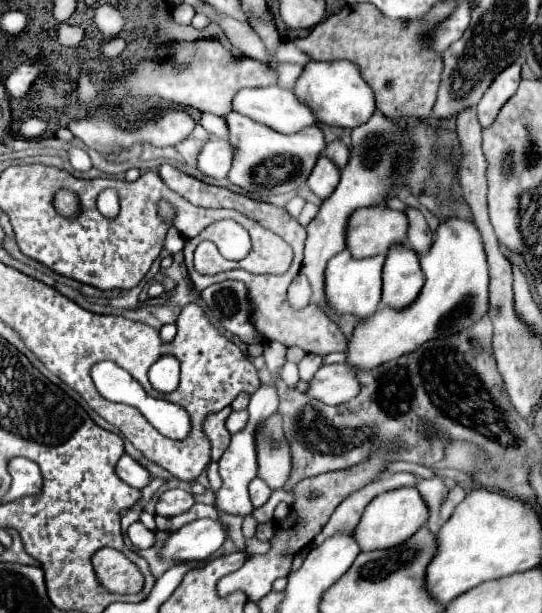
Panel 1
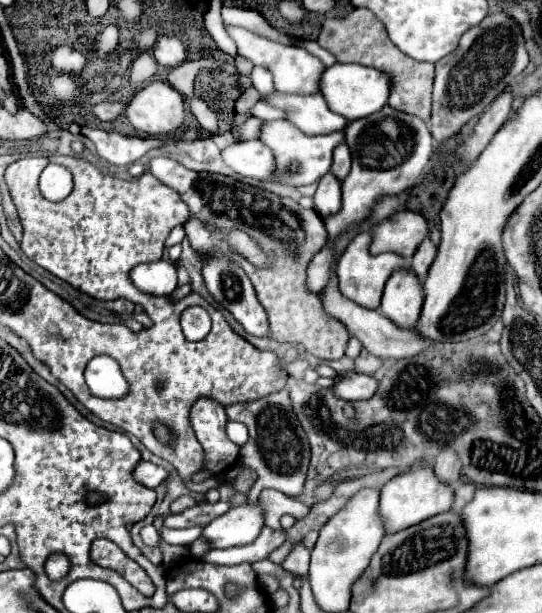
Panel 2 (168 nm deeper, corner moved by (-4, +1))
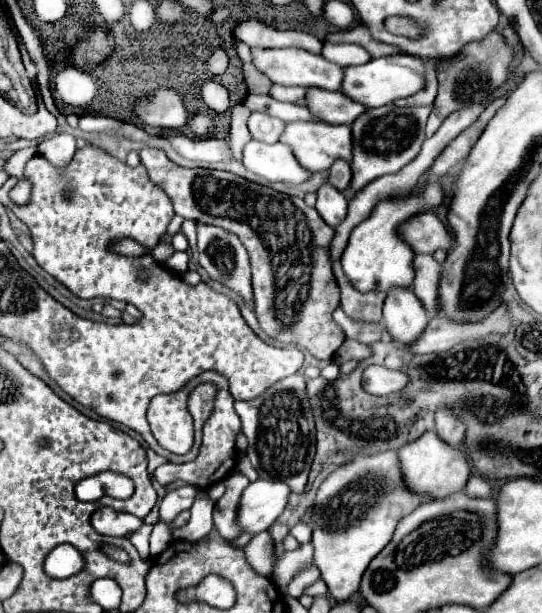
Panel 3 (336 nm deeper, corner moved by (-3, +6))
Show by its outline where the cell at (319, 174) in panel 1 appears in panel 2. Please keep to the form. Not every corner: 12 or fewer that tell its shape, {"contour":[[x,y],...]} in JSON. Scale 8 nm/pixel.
{"contour":[[329,172],[319,180],[315,212],[321,218],[341,210],[341,182]]}

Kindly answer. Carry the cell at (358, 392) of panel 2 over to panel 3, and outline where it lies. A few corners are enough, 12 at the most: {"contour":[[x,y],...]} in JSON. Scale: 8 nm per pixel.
{"contour":[[366,367],[362,389],[388,395],[408,383],[406,373]]}

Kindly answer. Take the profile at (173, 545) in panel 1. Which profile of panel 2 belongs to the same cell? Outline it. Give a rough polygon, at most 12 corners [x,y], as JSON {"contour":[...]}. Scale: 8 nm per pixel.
{"contour":[[259,500],[207,524],[213,548],[255,542],[265,516]]}

